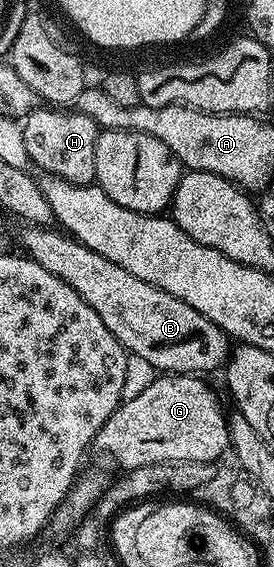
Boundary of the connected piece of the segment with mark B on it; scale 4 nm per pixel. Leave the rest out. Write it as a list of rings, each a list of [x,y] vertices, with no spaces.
[[[27,225],[23,227],[24,231],[19,235],[19,243],[24,247],[26,258],[33,260],[41,269],[49,269],[61,281],[65,281],[87,304],[105,321],[105,329],[117,337],[117,341],[123,350],[128,353],[137,354],[145,357],[151,366],[155,367],[159,373],[174,373],[176,375],[194,375],[196,373],[207,373],[203,371],[215,371],[224,366],[227,362],[227,356],[233,350],[232,340],[217,326],[209,317],[197,313],[193,305],[185,305],[173,293],[165,293],[165,289],[157,289],[157,285],[149,285],[149,281],[141,281],[141,277],[133,277],[133,273],[128,273],[126,269],[121,269],[113,261],[101,257],[101,253],[93,253],[84,243],[78,243],[70,235],[62,230],[54,229],[50,226],[36,227]]]

